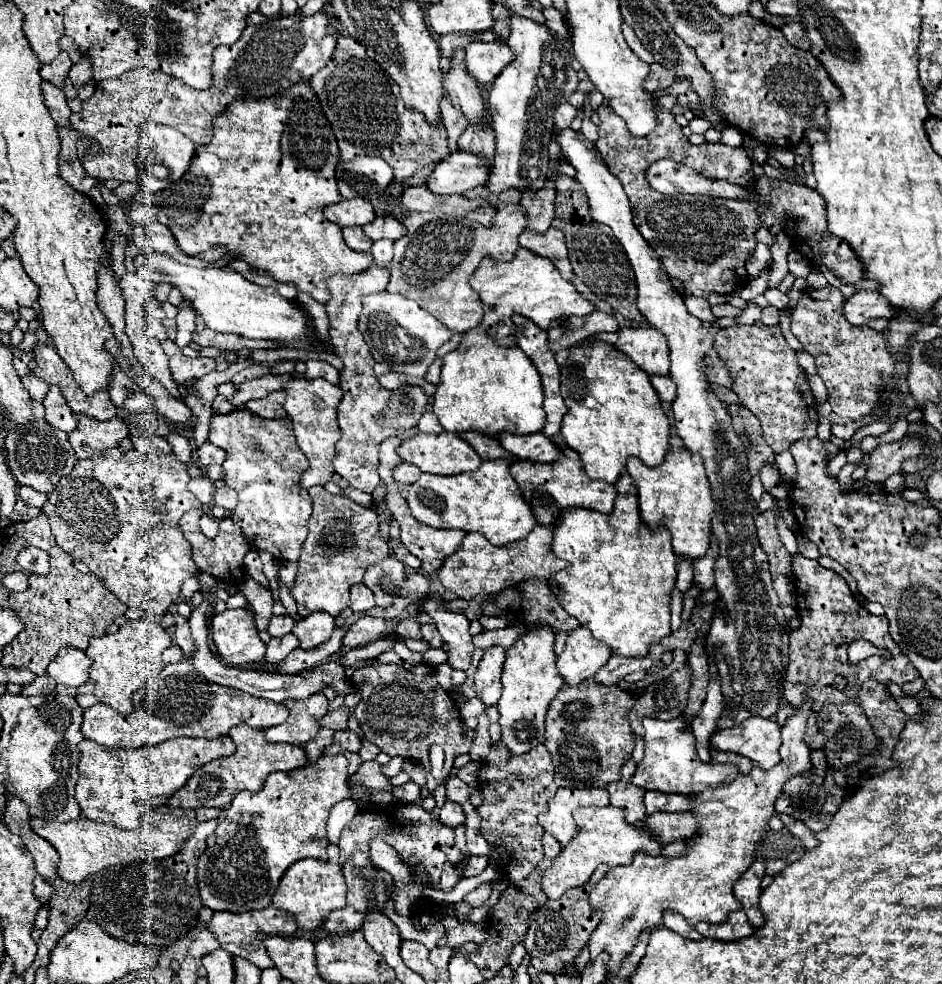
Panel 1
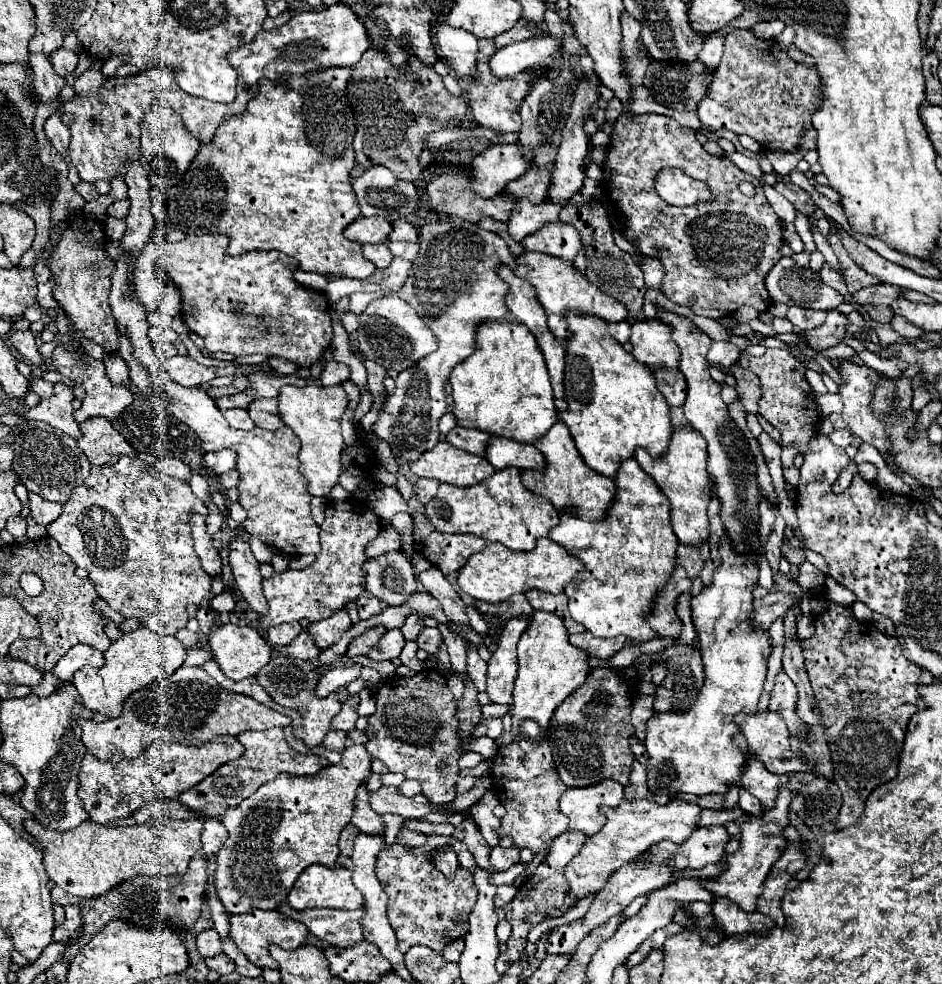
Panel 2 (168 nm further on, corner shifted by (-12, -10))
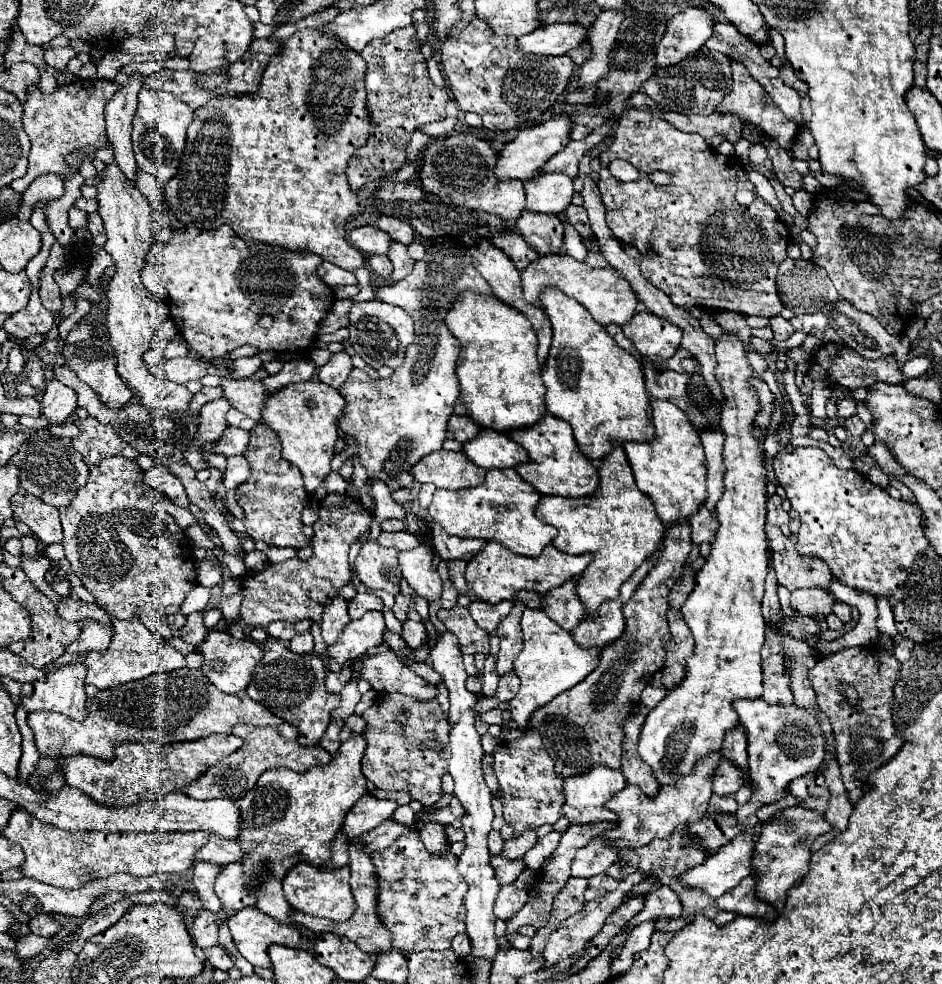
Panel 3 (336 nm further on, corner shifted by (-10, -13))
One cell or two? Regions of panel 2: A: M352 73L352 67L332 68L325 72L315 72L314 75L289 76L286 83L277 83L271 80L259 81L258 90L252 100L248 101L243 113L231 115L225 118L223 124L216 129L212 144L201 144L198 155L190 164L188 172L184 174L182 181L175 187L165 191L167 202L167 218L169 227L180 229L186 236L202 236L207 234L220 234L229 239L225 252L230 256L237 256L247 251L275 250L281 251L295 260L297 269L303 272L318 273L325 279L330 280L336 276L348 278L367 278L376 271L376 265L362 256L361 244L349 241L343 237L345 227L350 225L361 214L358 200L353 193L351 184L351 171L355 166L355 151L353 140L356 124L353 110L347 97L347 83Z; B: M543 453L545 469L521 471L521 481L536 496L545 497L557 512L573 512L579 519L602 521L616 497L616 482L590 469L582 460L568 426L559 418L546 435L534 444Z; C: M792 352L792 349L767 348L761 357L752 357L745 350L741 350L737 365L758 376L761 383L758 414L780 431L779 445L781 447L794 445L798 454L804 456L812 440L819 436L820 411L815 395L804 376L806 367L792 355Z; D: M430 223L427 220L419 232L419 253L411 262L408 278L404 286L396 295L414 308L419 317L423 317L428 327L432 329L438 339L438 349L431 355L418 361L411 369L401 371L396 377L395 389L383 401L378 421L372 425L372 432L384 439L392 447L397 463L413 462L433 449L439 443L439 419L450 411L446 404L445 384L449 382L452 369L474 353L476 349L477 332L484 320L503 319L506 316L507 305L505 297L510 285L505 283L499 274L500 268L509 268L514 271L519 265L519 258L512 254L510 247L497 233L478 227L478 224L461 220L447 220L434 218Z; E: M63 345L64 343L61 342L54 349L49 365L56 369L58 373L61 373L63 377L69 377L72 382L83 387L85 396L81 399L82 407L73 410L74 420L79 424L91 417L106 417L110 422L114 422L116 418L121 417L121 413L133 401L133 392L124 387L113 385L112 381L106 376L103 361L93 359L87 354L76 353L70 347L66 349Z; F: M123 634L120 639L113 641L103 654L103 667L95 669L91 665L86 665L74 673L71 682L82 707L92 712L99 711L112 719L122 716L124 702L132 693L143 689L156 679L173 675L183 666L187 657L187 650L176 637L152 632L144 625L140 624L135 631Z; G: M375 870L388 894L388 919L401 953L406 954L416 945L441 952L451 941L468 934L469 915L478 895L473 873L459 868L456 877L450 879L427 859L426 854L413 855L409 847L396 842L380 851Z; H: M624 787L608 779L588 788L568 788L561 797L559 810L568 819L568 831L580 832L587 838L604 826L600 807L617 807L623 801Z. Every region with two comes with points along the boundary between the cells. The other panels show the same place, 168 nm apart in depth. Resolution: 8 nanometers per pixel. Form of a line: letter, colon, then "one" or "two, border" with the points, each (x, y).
A: one
B: one
C: one
D: one
E: one
F: one
G: one
H: one

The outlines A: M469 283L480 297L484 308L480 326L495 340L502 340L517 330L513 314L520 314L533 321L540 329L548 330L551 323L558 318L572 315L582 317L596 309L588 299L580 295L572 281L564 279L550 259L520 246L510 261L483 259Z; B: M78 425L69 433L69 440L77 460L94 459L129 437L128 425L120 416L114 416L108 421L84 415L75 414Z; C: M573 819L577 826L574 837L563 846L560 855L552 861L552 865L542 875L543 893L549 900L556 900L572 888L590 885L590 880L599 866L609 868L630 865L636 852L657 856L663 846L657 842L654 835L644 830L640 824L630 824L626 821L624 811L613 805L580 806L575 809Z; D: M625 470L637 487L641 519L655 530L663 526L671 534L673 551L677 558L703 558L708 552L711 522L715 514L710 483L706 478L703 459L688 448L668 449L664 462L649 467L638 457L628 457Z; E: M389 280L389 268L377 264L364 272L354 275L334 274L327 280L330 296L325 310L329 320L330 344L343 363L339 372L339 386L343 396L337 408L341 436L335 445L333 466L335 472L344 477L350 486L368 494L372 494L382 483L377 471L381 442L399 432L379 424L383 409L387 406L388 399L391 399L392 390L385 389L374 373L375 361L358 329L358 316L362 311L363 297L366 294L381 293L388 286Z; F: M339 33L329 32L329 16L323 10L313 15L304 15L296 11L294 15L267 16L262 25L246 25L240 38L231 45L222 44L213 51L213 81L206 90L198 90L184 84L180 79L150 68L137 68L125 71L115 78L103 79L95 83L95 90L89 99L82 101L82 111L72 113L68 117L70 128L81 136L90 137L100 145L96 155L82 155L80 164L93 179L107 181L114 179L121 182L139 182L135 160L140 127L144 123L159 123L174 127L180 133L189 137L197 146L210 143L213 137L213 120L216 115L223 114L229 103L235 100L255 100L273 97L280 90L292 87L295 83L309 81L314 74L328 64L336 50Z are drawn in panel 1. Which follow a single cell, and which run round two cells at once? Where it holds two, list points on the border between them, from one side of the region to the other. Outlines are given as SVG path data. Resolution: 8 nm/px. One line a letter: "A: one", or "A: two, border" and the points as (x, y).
A: one
B: one
C: one
D: one
E: one
F: one

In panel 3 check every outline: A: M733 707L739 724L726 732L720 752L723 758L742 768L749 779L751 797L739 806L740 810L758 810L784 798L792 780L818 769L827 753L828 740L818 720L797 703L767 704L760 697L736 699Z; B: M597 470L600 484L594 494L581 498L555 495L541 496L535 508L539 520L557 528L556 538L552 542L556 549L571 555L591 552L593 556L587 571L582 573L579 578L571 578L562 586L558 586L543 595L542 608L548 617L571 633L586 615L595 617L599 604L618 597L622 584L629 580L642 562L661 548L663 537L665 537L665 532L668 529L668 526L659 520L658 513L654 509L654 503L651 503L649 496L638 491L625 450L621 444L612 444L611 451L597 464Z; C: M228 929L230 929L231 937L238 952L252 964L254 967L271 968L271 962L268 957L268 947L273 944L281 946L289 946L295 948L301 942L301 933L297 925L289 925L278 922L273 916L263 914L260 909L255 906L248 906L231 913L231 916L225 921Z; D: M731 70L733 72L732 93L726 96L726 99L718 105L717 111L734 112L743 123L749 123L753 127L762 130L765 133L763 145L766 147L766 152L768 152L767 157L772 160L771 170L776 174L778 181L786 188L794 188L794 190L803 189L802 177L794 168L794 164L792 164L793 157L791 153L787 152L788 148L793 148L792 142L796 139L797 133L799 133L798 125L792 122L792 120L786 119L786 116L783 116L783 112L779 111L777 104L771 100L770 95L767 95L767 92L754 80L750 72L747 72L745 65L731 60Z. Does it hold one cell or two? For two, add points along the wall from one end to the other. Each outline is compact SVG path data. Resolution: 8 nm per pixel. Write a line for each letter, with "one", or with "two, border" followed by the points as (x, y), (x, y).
A: two, border (739, 722), (745, 731), (746, 737), (746, 771)
B: two, border (578, 578), (575, 590), (587, 614)
C: one
D: two, border (765, 134), (768, 133), (786, 149)

